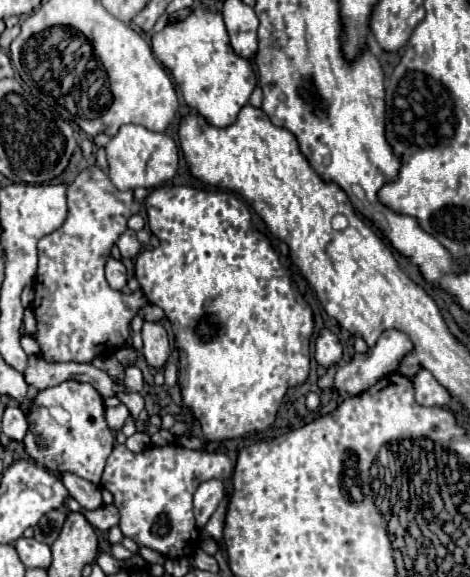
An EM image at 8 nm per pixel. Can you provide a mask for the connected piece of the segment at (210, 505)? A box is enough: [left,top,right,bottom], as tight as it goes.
[193,480,223,526]

